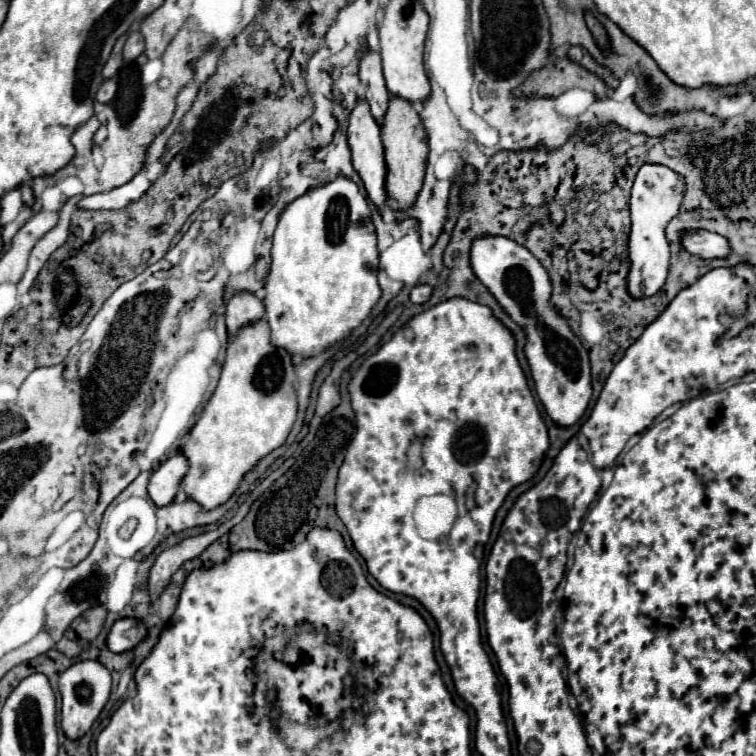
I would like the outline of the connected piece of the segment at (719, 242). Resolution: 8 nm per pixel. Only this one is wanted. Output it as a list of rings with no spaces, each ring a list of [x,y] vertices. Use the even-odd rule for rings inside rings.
[[[690,230],[682,232],[680,244],[684,246],[686,252],[692,256],[700,256],[704,260],[712,258],[724,258],[730,254],[730,244],[724,236],[708,232],[708,230]]]

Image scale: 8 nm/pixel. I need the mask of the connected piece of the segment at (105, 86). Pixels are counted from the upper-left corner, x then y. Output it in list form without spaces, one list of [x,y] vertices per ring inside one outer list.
[[[108,78],[108,80],[104,80],[102,86],[100,86],[100,90],[98,90],[98,94],[96,94],[96,100],[108,104],[108,102],[114,98],[116,88],[118,88],[118,78]]]

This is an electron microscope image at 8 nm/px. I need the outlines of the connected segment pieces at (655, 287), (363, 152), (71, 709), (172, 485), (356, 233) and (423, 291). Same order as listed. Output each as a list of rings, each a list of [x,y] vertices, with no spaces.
[[[644,164],[634,180],[632,198],[630,198],[630,216],[632,216],[632,232],[630,232],[630,272],[628,272],[628,292],[634,298],[656,294],[668,274],[670,248],[664,236],[666,224],[678,214],[680,204],[684,200],[686,184],[684,178],[668,166],[662,164]]]
[[[358,100],[356,106],[350,112],[350,120],[348,120],[348,146],[352,152],[352,164],[354,170],[360,174],[364,188],[368,192],[368,198],[380,208],[384,206],[386,198],[384,198],[384,146],[380,142],[380,126],[374,120],[370,106],[366,100]]]
[[[80,660],[62,672],[62,676],[60,676],[60,694],[62,694],[60,726],[68,738],[78,740],[90,730],[90,726],[98,718],[98,714],[102,712],[104,704],[108,702],[110,688],[112,688],[110,672],[104,664],[100,664],[96,660]]]
[[[182,452],[166,458],[150,476],[148,494],[156,506],[166,506],[174,500],[182,478],[188,472],[188,458]]]
[[[336,176],[324,186],[310,188],[292,200],[278,218],[272,246],[272,266],[266,276],[266,320],[272,330],[272,344],[286,348],[290,354],[304,358],[316,356],[346,338],[352,328],[358,328],[378,302],[382,290],[378,286],[378,248],[376,230],[366,196],[358,186],[346,178]]]
[[[420,284],[420,286],[414,286],[412,292],[410,292],[410,300],[414,304],[424,304],[432,294],[432,286],[430,284]]]

